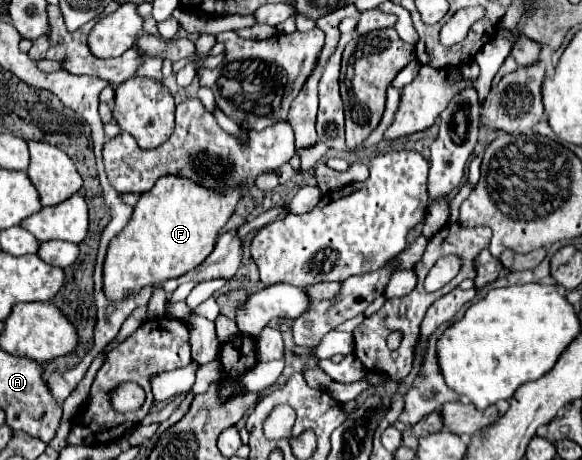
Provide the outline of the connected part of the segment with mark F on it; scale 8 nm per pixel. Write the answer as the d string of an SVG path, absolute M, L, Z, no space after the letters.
M175 174L159 178L151 190L141 194L141 198L133 210L133 218L129 220L125 230L117 238L113 238L113 242L109 244L109 252L107 252L105 268L103 268L105 296L113 298L113 300L125 298L127 292L141 290L147 284L153 284L153 286L163 284L165 280L179 278L181 274L199 266L213 252L217 236L219 236L221 228L227 224L227 220L231 218L231 214L235 212L239 198L241 198L241 190L237 190L237 188L213 190L213 188L205 188L189 178L175 176Z

